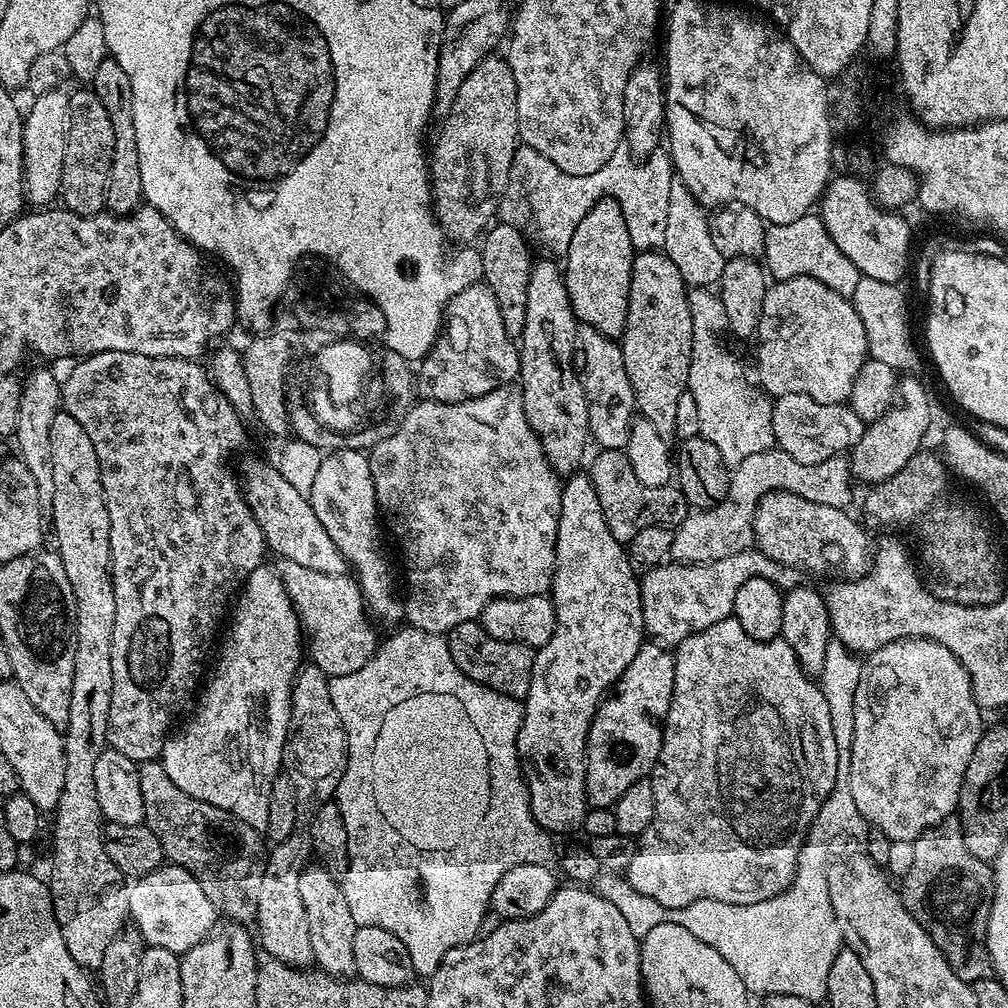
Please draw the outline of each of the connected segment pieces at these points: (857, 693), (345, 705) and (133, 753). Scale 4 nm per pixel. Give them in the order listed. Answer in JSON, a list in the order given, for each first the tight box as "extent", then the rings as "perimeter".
[{"extent":[846,640,986,840],"perimeter":[[[895,640],[886,646],[882,646],[877,652],[871,653],[863,665],[858,690],[854,690],[854,734],[850,741],[850,747],[846,752],[846,783],[850,794],[854,794],[854,806],[862,814],[862,818],[871,827],[877,828],[893,840],[916,840],[930,826],[942,822],[942,818],[953,815],[957,811],[962,790],[962,778],[966,774],[966,766],[970,766],[970,754],[974,754],[974,746],[978,746],[980,737],[986,731],[986,723],[980,715],[982,709],[972,697],[972,683],[958,658],[946,650],[946,646],[939,644],[937,640]]]},{"extent":[328,626,553,978],"perimeter":[[[404,626],[401,632],[394,633],[385,644],[383,641],[370,662],[362,666],[362,670],[354,670],[354,674],[333,676],[328,685],[334,710],[338,710],[344,723],[344,732],[348,735],[348,761],[338,782],[335,799],[342,810],[342,822],[346,822],[348,831],[348,868],[342,873],[342,883],[350,914],[358,926],[382,926],[382,930],[390,930],[402,938],[410,954],[413,973],[417,977],[424,976],[420,978],[430,978],[450,950],[459,944],[470,944],[481,935],[485,927],[484,915],[490,912],[494,886],[498,886],[506,870],[514,870],[514,866],[523,864],[548,864],[551,861],[553,837],[545,828],[538,826],[530,810],[528,784],[520,768],[516,743],[518,730],[524,721],[523,703],[466,678],[466,674],[458,670],[454,658],[450,658],[448,642],[443,635],[430,634],[411,626]]]},{"extent":[60,352,266,762],"perimeter":[[[93,352],[91,356],[85,356],[77,359],[77,363],[68,372],[68,377],[63,377],[62,387],[60,389],[60,398],[62,401],[63,411],[70,414],[70,418],[75,418],[78,426],[82,426],[82,430],[86,430],[86,434],[90,434],[90,442],[94,442],[94,454],[98,454],[98,466],[100,467],[100,477],[102,478],[102,494],[106,502],[106,514],[110,520],[110,562],[112,563],[112,585],[114,586],[114,638],[112,639],[112,649],[110,650],[110,666],[114,670],[114,690],[110,698],[110,722],[108,723],[108,743],[111,751],[118,754],[126,754],[126,758],[137,762],[152,762],[160,755],[160,751],[164,748],[164,742],[170,735],[170,729],[173,727],[172,719],[180,712],[180,707],[187,702],[197,691],[200,680],[200,667],[204,664],[204,655],[208,652],[208,647],[212,644],[212,639],[216,636],[216,627],[220,624],[220,619],[225,619],[226,609],[229,607],[230,601],[237,595],[238,589],[248,579],[251,572],[261,567],[265,563],[264,552],[266,553],[266,545],[264,543],[264,535],[258,526],[258,522],[254,518],[254,514],[250,510],[248,501],[244,499],[242,484],[239,479],[228,469],[228,456],[232,456],[244,443],[248,440],[248,432],[244,429],[245,421],[239,412],[236,411],[231,402],[220,393],[216,387],[209,369],[204,368],[195,359],[183,360],[181,356],[147,356],[146,354],[130,354],[129,352]]]}]

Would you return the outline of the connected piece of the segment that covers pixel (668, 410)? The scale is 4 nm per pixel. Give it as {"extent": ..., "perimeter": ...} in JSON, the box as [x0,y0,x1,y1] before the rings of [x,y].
{"extent":[618,250,692,442],"perimeter":[[[640,250],[632,257],[632,277],[630,278],[630,302],[626,310],[626,326],[618,337],[622,350],[622,362],[626,362],[626,378],[634,390],[636,411],[643,419],[654,422],[654,430],[662,438],[672,442],[677,439],[674,413],[678,398],[688,391],[688,375],[692,361],[692,319],[688,305],[689,289],[678,267],[663,250]]]}

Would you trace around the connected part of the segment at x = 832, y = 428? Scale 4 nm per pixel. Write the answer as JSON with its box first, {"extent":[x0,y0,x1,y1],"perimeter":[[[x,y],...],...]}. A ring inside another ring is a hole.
{"extent":[772,394,866,464],"perimeter":[[[782,394],[775,397],[772,405],[772,425],[776,447],[798,462],[817,464],[826,462],[826,458],[851,453],[862,438],[866,421],[858,418],[847,403],[823,404],[806,394]]]}

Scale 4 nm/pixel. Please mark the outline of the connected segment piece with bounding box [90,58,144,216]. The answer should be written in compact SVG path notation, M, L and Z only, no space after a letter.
M107 59L98 65L98 71L90 82L90 91L98 94L98 102L106 114L110 114L110 126L114 126L114 158L110 162L110 178L108 179L107 211L126 216L129 212L141 207L144 200L142 190L142 170L138 166L138 142L134 134L134 110L132 109L132 87L126 70L118 66L114 59Z

